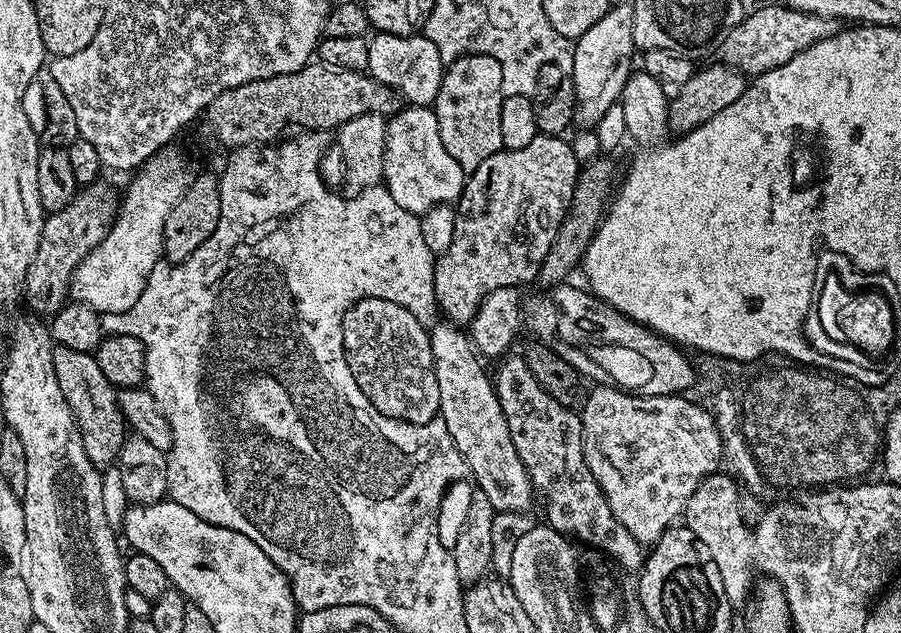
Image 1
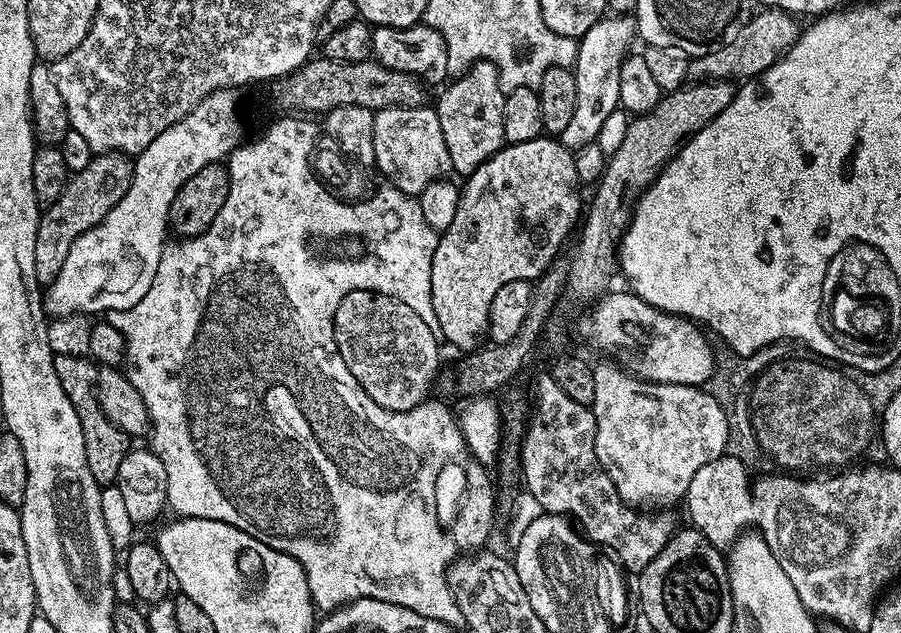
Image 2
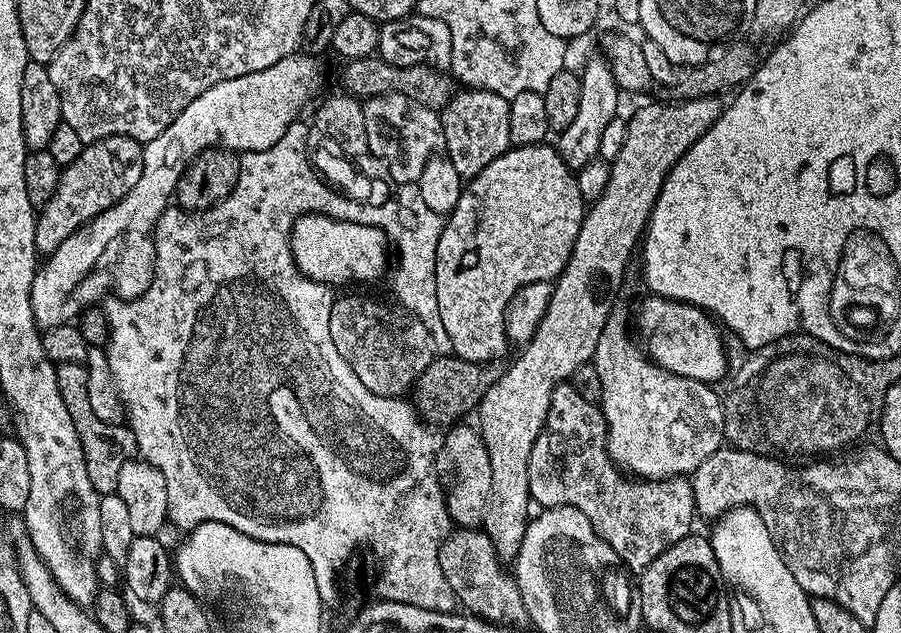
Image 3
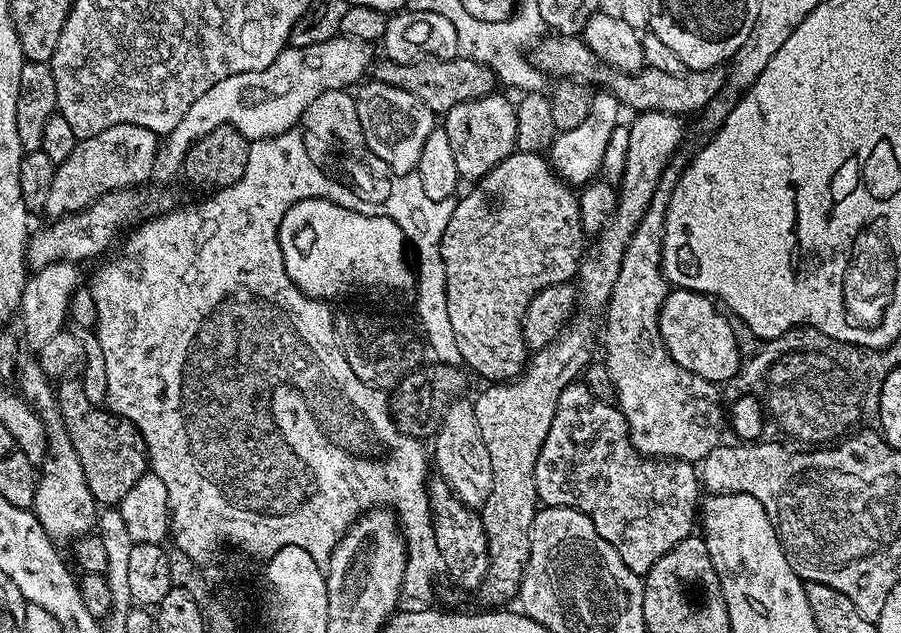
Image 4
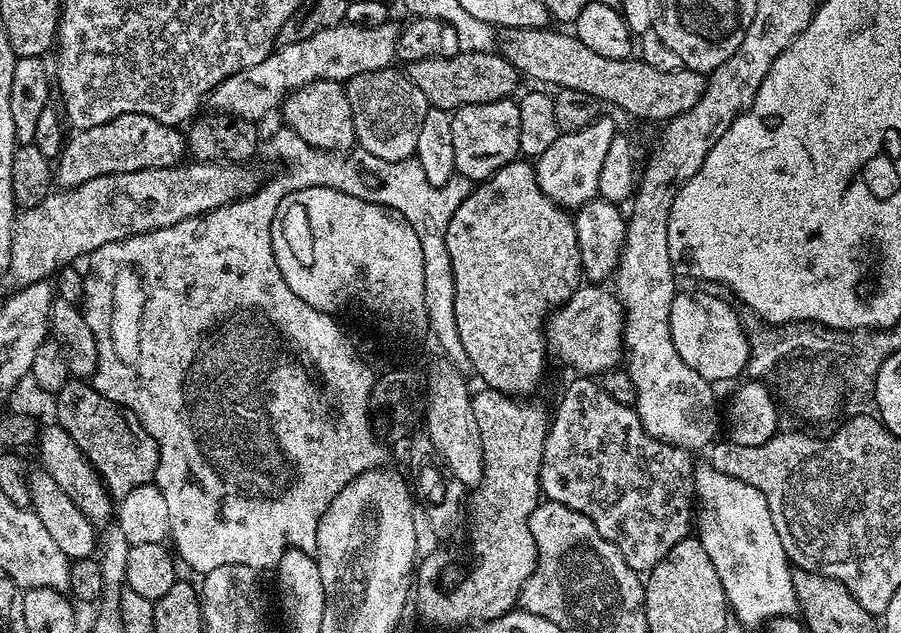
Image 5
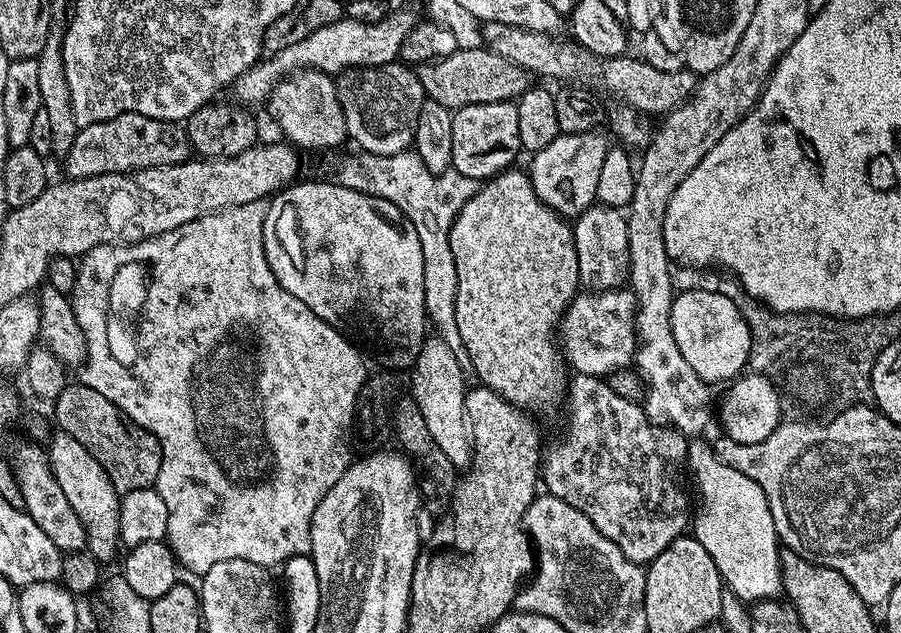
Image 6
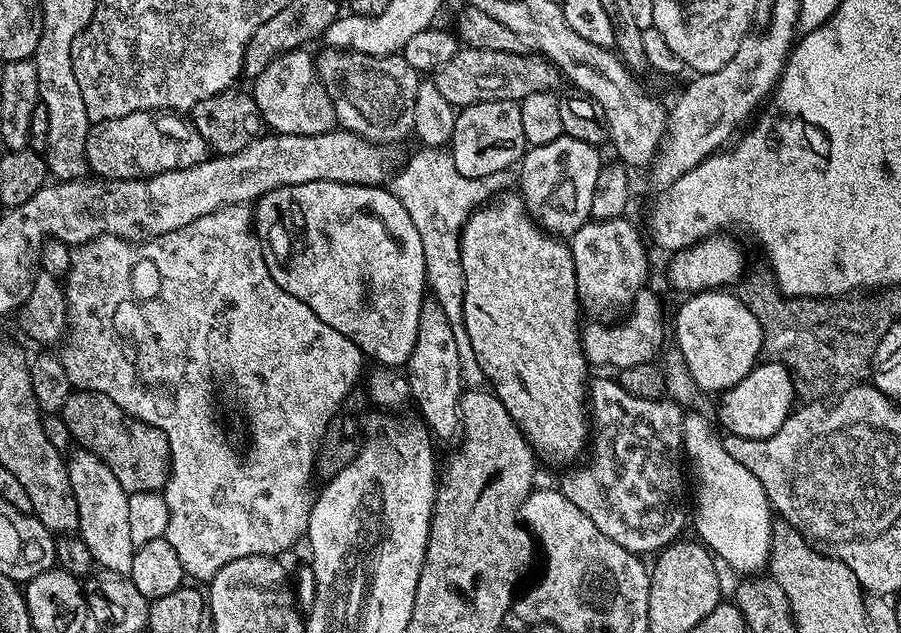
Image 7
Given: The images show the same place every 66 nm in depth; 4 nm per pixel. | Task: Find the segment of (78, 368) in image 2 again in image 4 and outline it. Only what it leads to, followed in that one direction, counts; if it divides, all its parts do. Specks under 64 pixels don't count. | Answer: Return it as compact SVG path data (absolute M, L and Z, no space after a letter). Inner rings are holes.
M79 378L61 380L55 385L55 390L56 408L66 426L66 434L70 434L78 462L82 462L90 494L96 499L97 505L120 505L122 498L130 494L134 482L138 482L138 478L142 478L150 468L148 448L142 434L123 416L117 416L90 402Z

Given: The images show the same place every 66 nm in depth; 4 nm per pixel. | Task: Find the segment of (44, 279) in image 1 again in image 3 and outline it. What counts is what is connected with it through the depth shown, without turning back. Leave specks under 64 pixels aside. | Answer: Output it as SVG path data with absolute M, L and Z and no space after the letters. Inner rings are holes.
M111 136L84 145L82 154L74 162L63 165L58 178L58 190L54 198L39 209L36 217L36 250L40 254L51 254L81 228L91 224L92 219L110 206L118 203L123 196L134 190L134 182L142 174L144 144L129 136Z

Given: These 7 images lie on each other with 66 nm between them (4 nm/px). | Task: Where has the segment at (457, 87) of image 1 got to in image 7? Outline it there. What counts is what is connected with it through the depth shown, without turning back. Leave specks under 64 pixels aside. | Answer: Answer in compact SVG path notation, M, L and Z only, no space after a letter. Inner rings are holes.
M483 100L469 104L456 112L450 149L451 167L468 179L504 174L508 167L519 165L529 147L528 132L524 128L524 115L515 100Z

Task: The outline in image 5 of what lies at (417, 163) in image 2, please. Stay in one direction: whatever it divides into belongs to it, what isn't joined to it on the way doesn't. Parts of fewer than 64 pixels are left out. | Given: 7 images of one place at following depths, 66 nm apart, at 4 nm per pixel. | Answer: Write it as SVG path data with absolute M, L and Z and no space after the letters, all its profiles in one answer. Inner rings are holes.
M389 66L382 70L374 70L373 72L363 72L362 74L354 74L354 78L350 78L344 84L344 93L346 98L350 100L350 114L354 116L354 130L356 131L356 144L359 147L364 147L370 155L373 156L373 161L381 162L388 161L390 163L398 163L401 161L407 161L409 157L415 153L418 146L418 132L419 127L422 126L422 120L426 109L426 101L422 90L418 90L418 86L414 86L414 82L410 82L410 78L403 72L395 72L395 67Z

